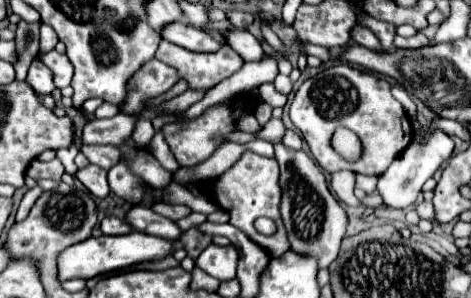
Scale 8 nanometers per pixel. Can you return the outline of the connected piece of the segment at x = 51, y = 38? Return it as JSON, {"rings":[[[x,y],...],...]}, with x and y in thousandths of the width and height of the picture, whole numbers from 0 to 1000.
{"rings":[[[87,81],[87,174],[104,174],[104,168],[113,168],[121,141],[125,141],[121,107],[117,107],[108,87]]]}

